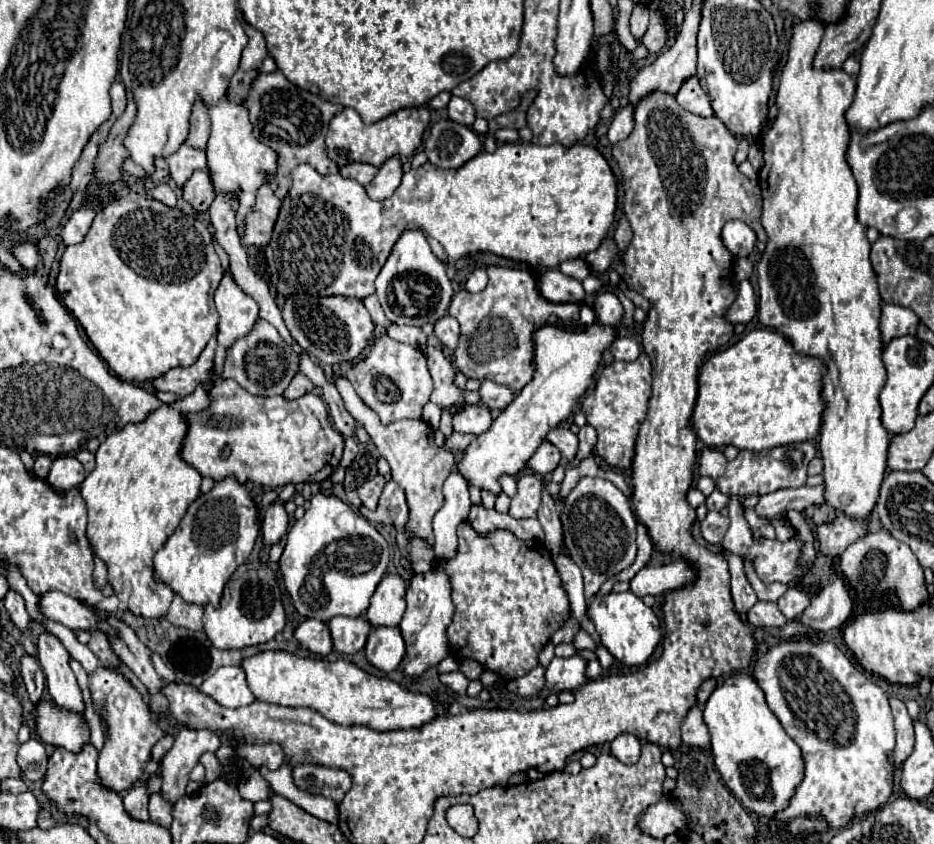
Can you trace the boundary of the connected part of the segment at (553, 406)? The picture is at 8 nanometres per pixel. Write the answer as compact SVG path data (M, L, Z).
M593 323L581 329L565 329L561 325L543 325L535 331L535 373L533 379L515 395L515 399L499 413L497 419L493 419L491 427L477 435L471 445L467 447L463 461L459 463L459 473L469 481L475 483L479 489L489 489L495 495L501 493L501 487L497 483L499 475L507 473L507 475L517 475L527 459L537 451L537 447L543 443L545 435L557 427L559 423L567 421L569 415L575 411L579 399L585 395L585 391L589 389L589 385L593 383L593 375L603 359L605 349L613 343L613 339L617 337L617 329L619 327L611 327L611 325L601 325L601 323Z

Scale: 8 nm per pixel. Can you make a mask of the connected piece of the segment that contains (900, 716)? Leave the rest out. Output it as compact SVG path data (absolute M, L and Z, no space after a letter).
M891 697L891 711L893 711L893 719L895 719L895 729L897 729L897 747L893 751L893 765L895 769L901 767L903 759L907 759L907 755L911 755L911 747L913 747L913 721L907 713L907 707L901 699Z

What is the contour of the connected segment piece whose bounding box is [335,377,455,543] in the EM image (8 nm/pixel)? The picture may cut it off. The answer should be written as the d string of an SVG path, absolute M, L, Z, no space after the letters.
M337 377L335 379L335 387L343 397L343 405L345 409L355 417L355 421L359 421L367 433L371 435L373 443L377 445L381 457L387 459L387 463L391 465L391 475L393 481L399 483L407 495L407 503L409 503L409 525L405 529L407 537L419 535L423 539L427 539L429 543L433 543L433 535L431 535L431 519L435 515L435 511L439 511L439 507L443 505L443 481L447 479L447 475L451 473L455 459L453 453L437 447L435 439L433 439L433 429L421 421L421 419L401 419L401 421L393 421L389 425L383 425L379 421L379 415L375 415L375 411L371 411L355 393L353 385L345 379L345 377Z

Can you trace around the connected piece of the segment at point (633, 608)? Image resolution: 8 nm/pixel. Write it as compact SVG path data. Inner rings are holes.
M631 591L627 593L609 593L603 597L595 597L587 609L587 615L593 619L597 633L601 637L601 643L607 647L607 651L621 661L627 667L639 667L647 663L655 647L659 645L663 633L661 623L651 607L647 607L639 597L635 597Z

